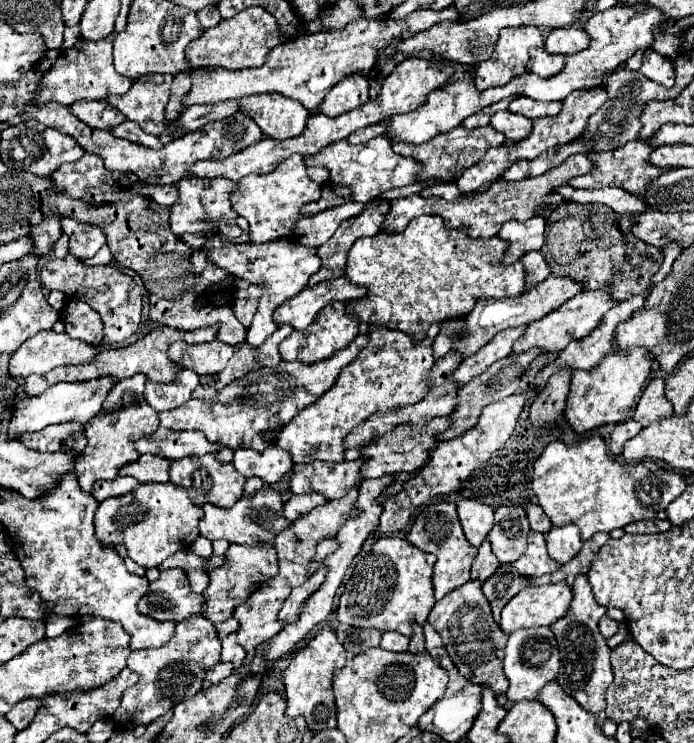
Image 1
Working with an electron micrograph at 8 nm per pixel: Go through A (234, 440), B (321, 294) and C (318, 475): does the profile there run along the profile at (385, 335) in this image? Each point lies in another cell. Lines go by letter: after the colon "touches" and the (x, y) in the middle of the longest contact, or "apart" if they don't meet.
A: touches (334, 382)
B: apart
C: touches (319, 460)

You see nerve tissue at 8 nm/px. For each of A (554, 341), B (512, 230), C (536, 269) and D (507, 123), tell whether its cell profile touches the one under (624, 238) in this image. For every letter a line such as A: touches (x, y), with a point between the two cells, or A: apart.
A: touches (603, 290)
B: touches (543, 233)
C: touches (546, 261)
D: apart

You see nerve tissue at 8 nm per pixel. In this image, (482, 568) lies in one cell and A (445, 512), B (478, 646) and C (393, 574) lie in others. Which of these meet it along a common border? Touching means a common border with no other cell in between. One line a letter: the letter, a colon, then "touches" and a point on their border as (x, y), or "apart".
A: touches (471, 563)
B: touches (476, 579)
C: apart

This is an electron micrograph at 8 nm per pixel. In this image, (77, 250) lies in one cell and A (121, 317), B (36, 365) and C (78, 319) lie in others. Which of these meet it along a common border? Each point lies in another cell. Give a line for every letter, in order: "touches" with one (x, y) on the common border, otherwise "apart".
A: touches (75, 257)
B: apart
C: apart

